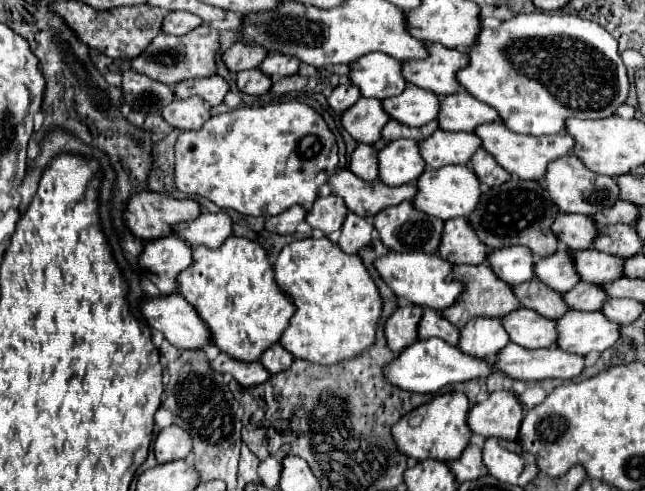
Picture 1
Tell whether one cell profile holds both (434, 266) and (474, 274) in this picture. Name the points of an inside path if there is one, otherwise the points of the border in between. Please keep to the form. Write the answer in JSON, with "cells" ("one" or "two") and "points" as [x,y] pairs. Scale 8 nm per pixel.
{"cells":"two","points":[[442,312],[452,307],[464,291],[464,282],[451,277],[456,266]]}

